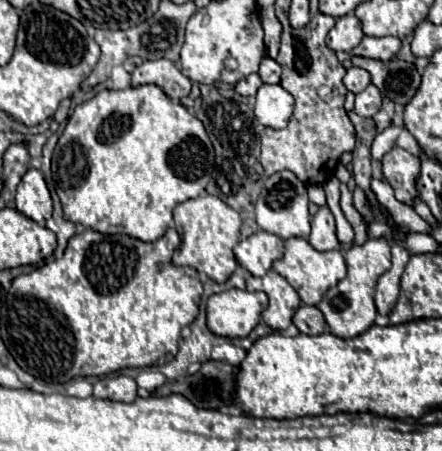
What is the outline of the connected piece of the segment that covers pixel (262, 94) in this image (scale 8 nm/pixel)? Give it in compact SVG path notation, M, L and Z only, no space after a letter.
M262 84L256 94L254 114L260 124L270 128L284 128L292 116L294 98L280 84Z

